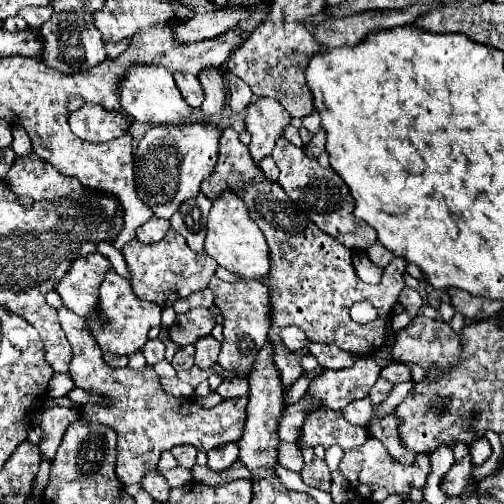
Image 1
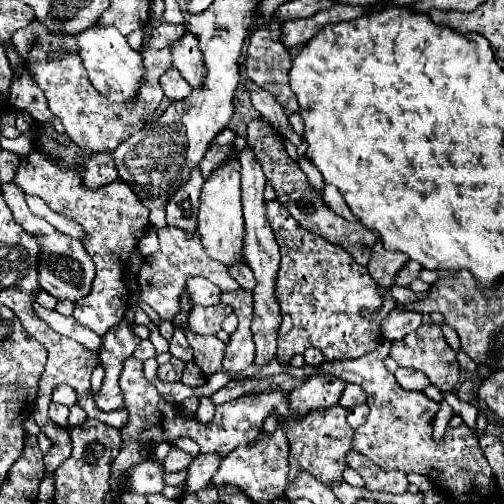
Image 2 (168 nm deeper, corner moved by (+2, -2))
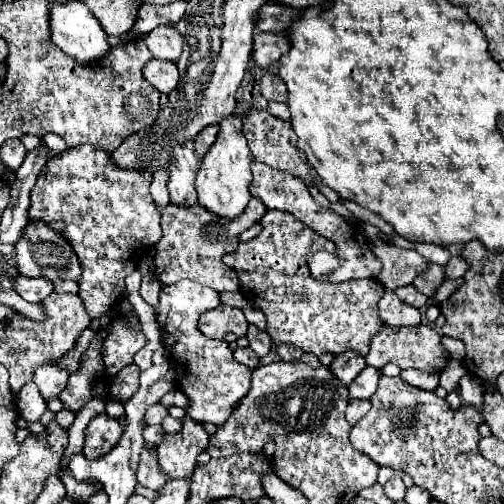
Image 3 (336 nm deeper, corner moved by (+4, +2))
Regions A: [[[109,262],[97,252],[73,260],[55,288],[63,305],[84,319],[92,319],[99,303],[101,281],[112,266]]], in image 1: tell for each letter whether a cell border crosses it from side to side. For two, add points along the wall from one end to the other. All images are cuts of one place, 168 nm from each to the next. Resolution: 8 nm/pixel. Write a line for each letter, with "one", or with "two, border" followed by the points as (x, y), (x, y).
A: one

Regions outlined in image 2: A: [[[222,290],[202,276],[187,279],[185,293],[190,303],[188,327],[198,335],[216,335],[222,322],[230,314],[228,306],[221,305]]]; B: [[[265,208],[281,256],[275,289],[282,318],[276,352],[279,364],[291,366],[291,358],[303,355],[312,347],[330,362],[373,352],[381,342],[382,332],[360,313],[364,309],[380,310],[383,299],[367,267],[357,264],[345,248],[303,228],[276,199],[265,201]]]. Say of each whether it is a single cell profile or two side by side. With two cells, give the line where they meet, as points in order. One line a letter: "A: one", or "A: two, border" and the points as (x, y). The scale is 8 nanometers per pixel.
A: two, border (219, 303), (196, 304), (191, 308)
B: one

